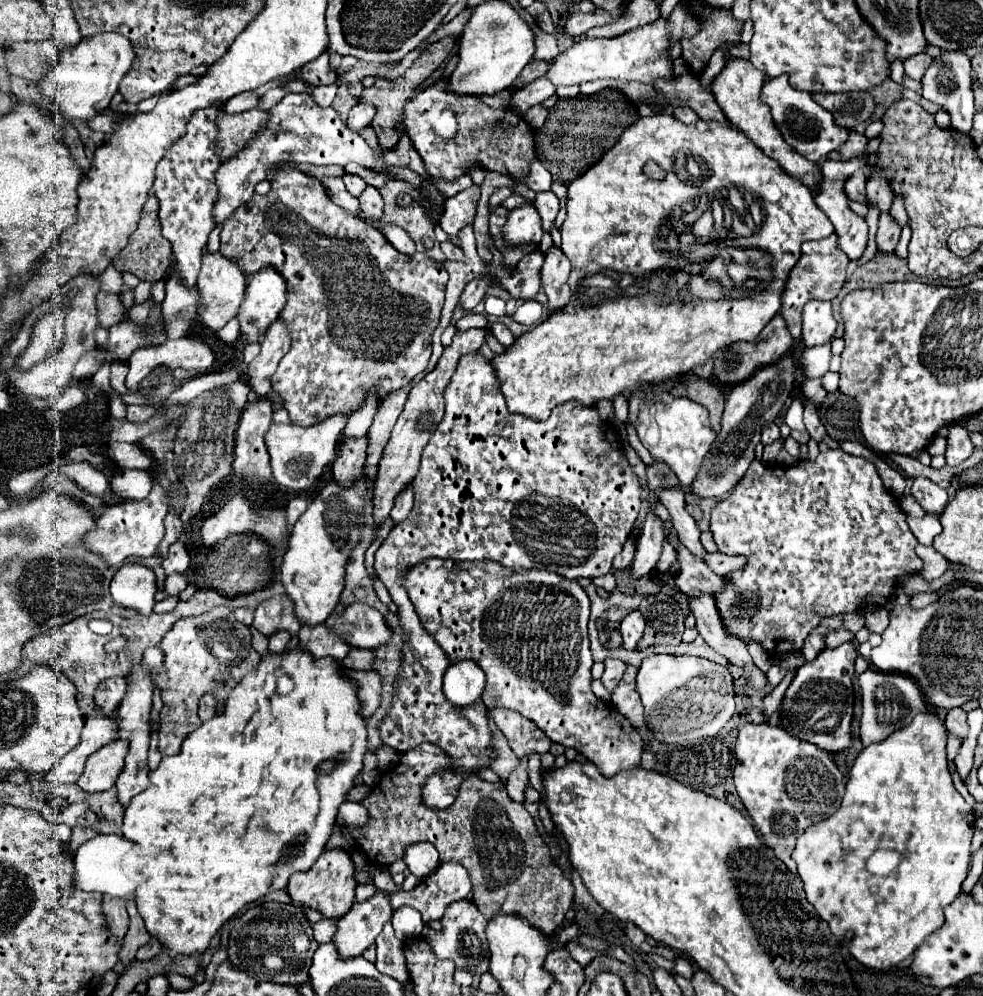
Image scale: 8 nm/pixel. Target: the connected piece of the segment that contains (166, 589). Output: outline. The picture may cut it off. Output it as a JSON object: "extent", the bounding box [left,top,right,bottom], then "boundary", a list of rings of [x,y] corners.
{"extent":[155,573,187,601],"boundary":[[[177,573],[175,575],[167,575],[163,589],[155,593],[155,601],[163,601],[163,599],[167,599],[171,595],[177,595],[185,587],[187,587],[187,579],[185,577],[177,577]]]}

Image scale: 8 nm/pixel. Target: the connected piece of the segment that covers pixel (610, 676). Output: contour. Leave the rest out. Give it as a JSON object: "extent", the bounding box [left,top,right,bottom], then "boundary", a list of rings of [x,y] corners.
{"extent":[601,659,625,693],"boundary":[[[607,659],[607,661],[605,661],[605,673],[603,673],[603,677],[601,677],[603,687],[605,687],[609,693],[613,693],[613,689],[619,685],[623,673],[625,673],[625,663],[623,663],[623,661],[619,661],[619,659]]]}

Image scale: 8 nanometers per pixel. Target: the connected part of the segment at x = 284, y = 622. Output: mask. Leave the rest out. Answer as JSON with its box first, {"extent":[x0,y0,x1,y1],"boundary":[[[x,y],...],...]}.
{"extent":[253,597,301,637],"boundary":[[[289,597],[269,599],[261,603],[255,611],[253,627],[265,637],[271,637],[279,631],[287,631],[291,637],[295,637],[301,629],[297,617],[293,617],[293,603],[289,601]]]}

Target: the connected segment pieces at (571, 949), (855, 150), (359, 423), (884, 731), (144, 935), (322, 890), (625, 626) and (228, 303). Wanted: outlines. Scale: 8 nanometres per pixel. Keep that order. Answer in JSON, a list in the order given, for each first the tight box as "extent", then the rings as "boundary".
[{"extent":[565,939,601,968],"boundary":[[[572,939],[565,945],[570,956],[577,961],[583,968],[586,967],[593,959],[601,955],[600,953],[589,950],[578,944],[576,939]]]},{"extent":[827,131,867,159],"boundary":[[[849,131],[849,139],[837,147],[833,153],[827,155],[827,159],[853,159],[857,155],[861,155],[867,147],[867,137],[861,135],[861,133],[855,133],[855,131]]]},{"extent":[343,389,377,439],"boundary":[[[371,389],[369,395],[367,395],[365,405],[349,417],[349,421],[347,421],[345,429],[343,429],[343,439],[365,435],[371,421],[373,421],[373,417],[375,417],[375,413],[377,413],[377,391]]]},{"extent":[859,669,927,747],"boundary":[[[867,669],[859,675],[861,695],[863,695],[863,715],[861,715],[861,743],[863,747],[879,743],[887,739],[891,733],[907,727],[917,713],[927,713],[923,695],[917,683],[909,681],[909,677],[901,677],[895,673],[877,673],[875,669]]]},{"extent":[121,895,151,965],"boundary":[[[129,895],[127,897],[127,911],[129,911],[129,917],[131,917],[131,923],[129,923],[129,931],[125,935],[125,943],[123,943],[123,949],[121,949],[121,961],[123,965],[131,965],[135,961],[135,953],[137,953],[137,947],[145,945],[151,937],[149,933],[143,929],[143,921],[135,909],[135,897]]]},{"extent":[287,849,355,919],"boundary":[[[331,849],[321,853],[321,857],[313,863],[313,867],[305,873],[295,873],[289,879],[287,893],[295,905],[303,905],[309,909],[319,911],[325,919],[339,919],[343,917],[355,903],[355,879],[353,879],[353,861],[343,849]]]},{"extent":[621,611,645,651],"boundary":[[[631,611],[623,621],[621,621],[621,635],[623,635],[623,647],[629,651],[637,649],[637,643],[643,637],[643,627],[645,621],[639,611]]]},{"extent":[197,253,245,331],"boundary":[[[219,253],[203,255],[203,265],[197,275],[197,289],[199,289],[199,307],[197,307],[197,321],[205,325],[211,331],[223,329],[235,315],[237,315],[237,305],[241,305],[243,295],[245,295],[245,275],[233,261],[221,257]]]}]

